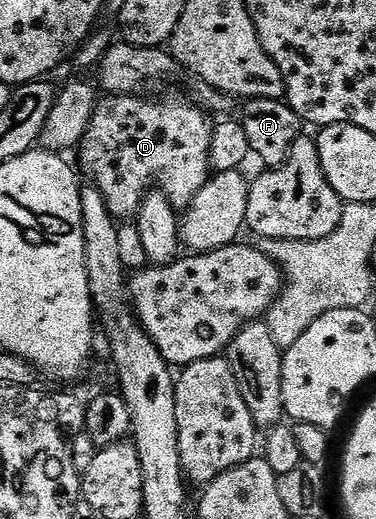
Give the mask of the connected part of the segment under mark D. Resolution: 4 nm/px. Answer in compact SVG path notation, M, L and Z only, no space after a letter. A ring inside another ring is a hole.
M140 94L105 95L97 103L92 121L78 145L79 171L92 179L89 181L102 194L110 214L117 218L135 217L140 211L140 203L153 186L166 194L173 208L183 210L210 178L210 138L214 124L208 121L209 113L199 103L191 99L188 101L184 96L164 96L161 100L144 99L148 98Z

